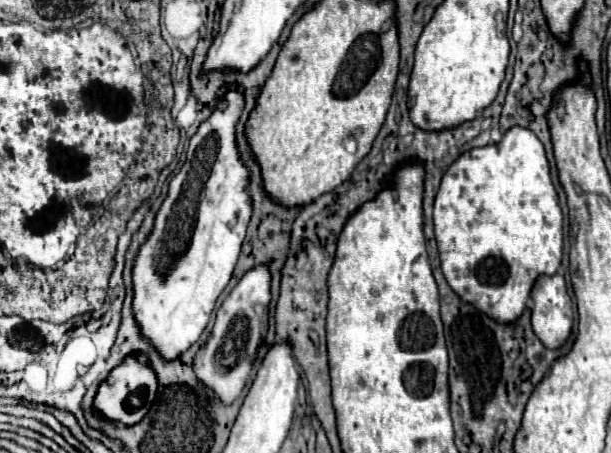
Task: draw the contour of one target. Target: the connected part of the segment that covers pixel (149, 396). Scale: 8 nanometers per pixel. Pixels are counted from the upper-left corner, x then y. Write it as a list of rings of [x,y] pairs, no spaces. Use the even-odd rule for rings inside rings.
[[[127,356],[123,364],[113,368],[109,378],[99,386],[99,392],[95,396],[95,408],[109,420],[133,426],[147,414],[147,410],[155,402],[157,386],[159,382],[155,378],[155,370],[151,368],[151,364],[141,362],[139,356]]]

